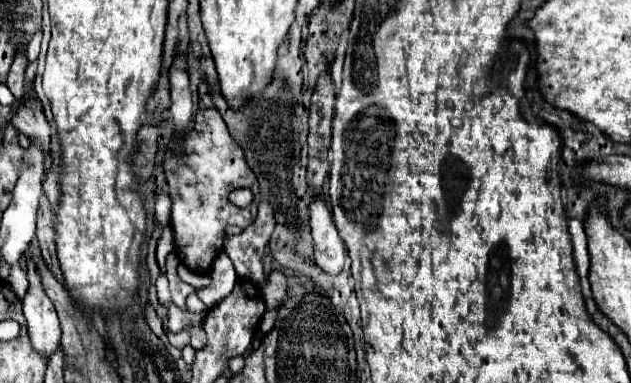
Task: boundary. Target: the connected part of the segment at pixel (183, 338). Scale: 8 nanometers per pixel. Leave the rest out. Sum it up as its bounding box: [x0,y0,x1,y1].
[168,327,192,349]

